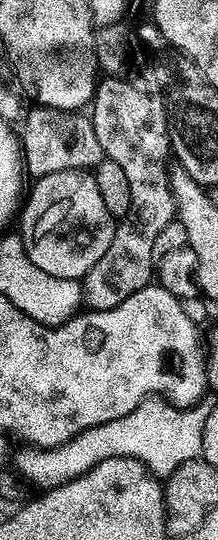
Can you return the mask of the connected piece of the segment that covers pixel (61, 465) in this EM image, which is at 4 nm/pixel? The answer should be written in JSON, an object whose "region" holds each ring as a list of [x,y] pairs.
{"region":[[[152,421],[146,427],[124,427],[124,431],[110,427],[112,423],[85,429],[71,441],[65,441],[54,449],[22,447],[26,449],[17,450],[16,453],[16,461],[26,461],[21,476],[31,486],[39,485],[39,490],[55,489],[57,485],[63,485],[66,481],[84,475],[96,463],[106,459],[106,453],[121,453],[123,457],[135,457],[137,461],[142,461],[151,473],[169,475],[176,471],[176,467],[183,465],[182,457],[192,461],[202,452],[202,445],[190,447],[190,427],[156,427]]]}

